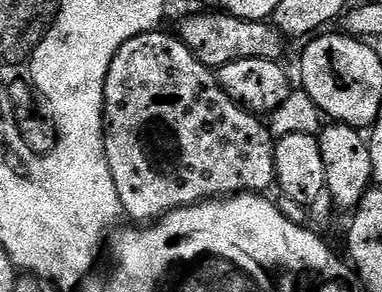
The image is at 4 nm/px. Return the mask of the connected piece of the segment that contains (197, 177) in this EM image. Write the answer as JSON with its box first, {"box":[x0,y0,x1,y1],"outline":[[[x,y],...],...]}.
{"box":[104,31,276,223],"outline":[[[165,31],[155,33],[143,33],[126,43],[114,55],[110,63],[110,71],[106,71],[106,83],[104,84],[104,146],[106,147],[106,159],[110,163],[110,175],[114,175],[114,187],[118,187],[118,199],[122,203],[124,213],[132,216],[136,223],[151,223],[165,217],[170,211],[196,205],[200,201],[211,201],[234,197],[237,193],[267,194],[268,188],[276,185],[276,168],[274,167],[274,153],[276,141],[268,130],[267,124],[259,116],[247,113],[226,91],[222,91],[219,76],[208,66],[203,65],[195,55],[186,47],[179,36],[172,37]]]}

